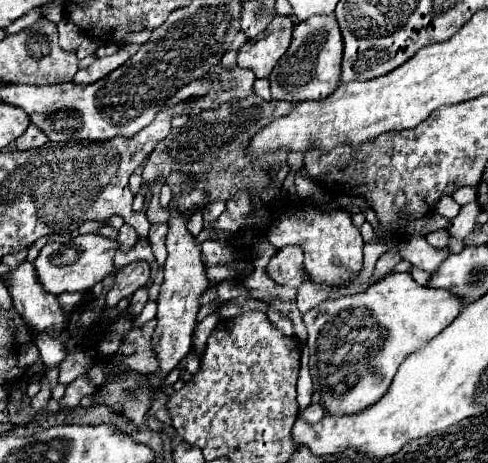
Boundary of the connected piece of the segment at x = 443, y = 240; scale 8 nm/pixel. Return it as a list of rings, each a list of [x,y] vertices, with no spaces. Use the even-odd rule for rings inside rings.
[[[436,230],[436,232],[430,232],[430,234],[426,234],[426,240],[428,240],[428,244],[430,246],[434,246],[434,248],[444,248],[446,244],[448,244],[448,230]]]

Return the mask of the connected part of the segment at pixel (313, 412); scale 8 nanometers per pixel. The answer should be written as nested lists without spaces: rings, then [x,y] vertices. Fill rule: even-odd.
[[[312,404],[312,406],[304,412],[304,418],[306,418],[306,422],[310,422],[310,424],[322,420],[322,418],[324,418],[324,406],[322,406],[322,404]]]

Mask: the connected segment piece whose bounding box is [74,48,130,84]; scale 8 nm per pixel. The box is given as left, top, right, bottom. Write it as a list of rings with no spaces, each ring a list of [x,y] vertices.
[[[120,48],[116,54],[98,58],[98,60],[94,60],[88,68],[78,70],[78,74],[74,76],[74,82],[78,82],[78,84],[92,84],[92,82],[104,78],[106,74],[110,74],[112,70],[120,68],[128,58],[130,58],[130,52],[124,50],[124,48]]]

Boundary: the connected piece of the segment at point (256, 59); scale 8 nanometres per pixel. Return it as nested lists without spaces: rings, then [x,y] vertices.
[[[276,16],[258,40],[240,46],[238,66],[254,70],[258,78],[268,78],[292,42],[292,28],[288,16]]]

